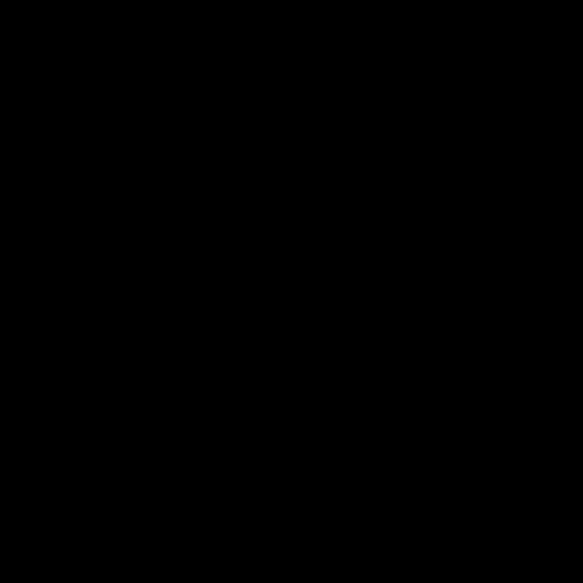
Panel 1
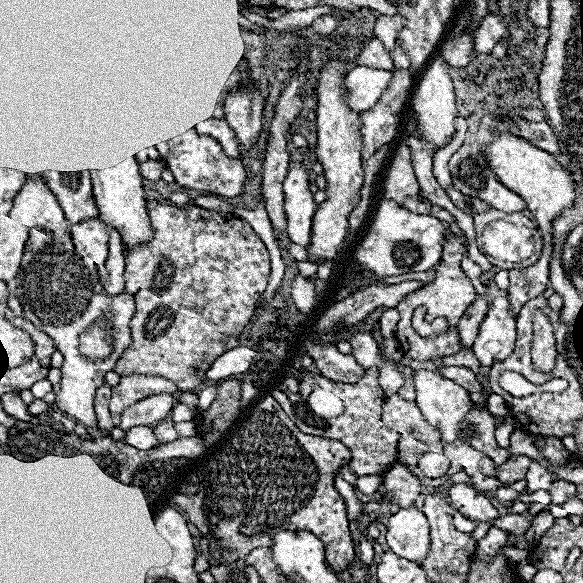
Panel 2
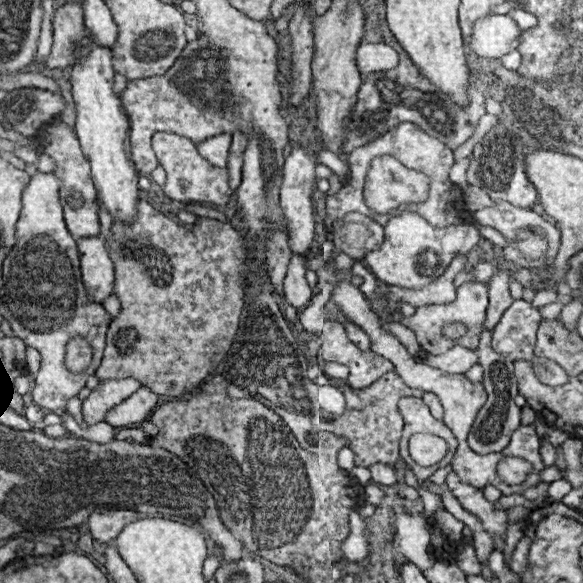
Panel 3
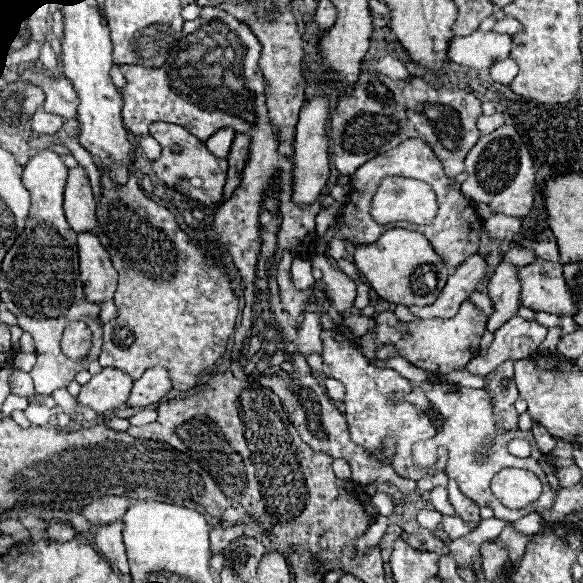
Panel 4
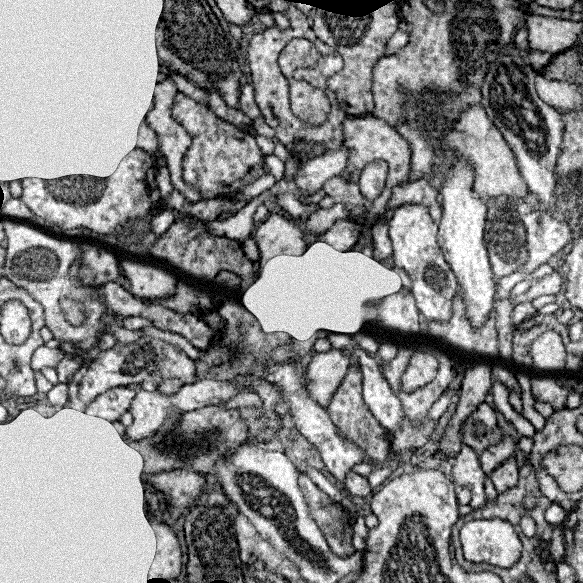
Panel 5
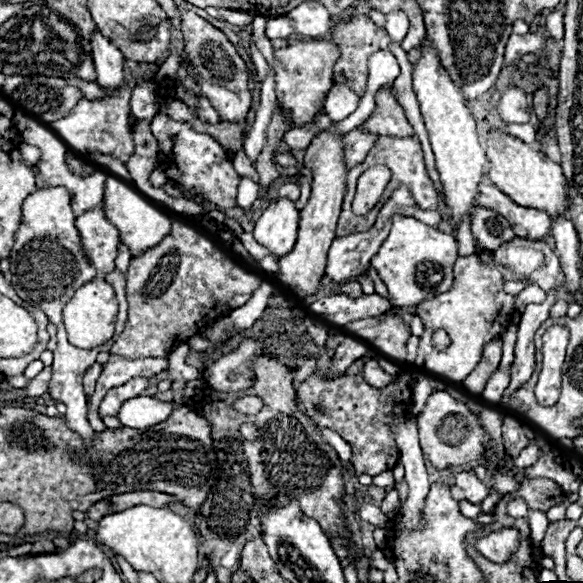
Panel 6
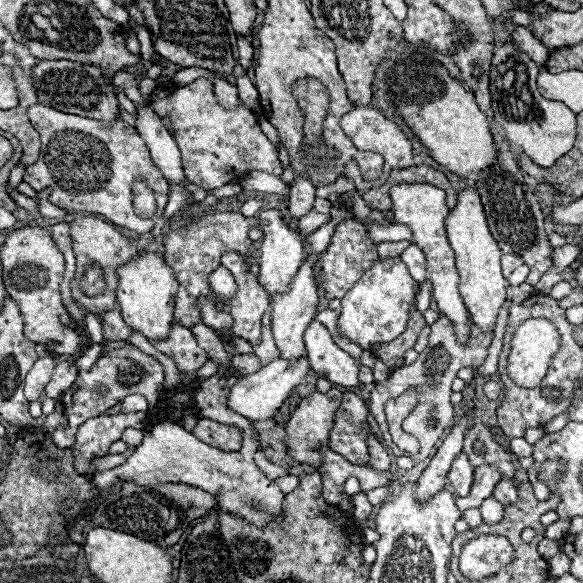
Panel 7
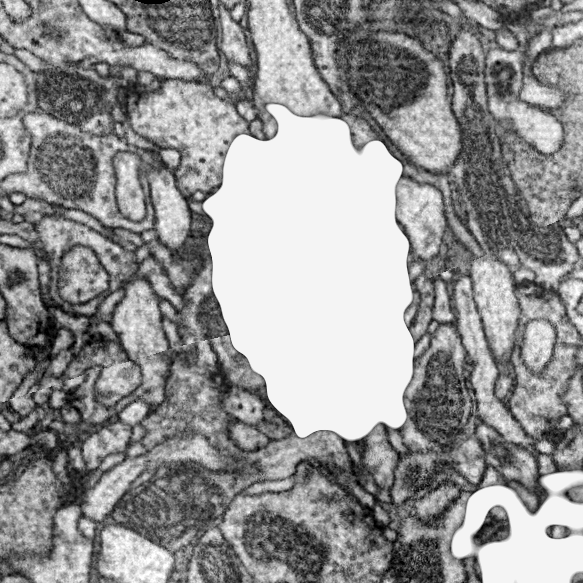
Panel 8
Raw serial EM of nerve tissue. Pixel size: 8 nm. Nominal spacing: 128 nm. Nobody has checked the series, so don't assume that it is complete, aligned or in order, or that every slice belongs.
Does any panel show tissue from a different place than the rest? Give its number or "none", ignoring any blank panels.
none

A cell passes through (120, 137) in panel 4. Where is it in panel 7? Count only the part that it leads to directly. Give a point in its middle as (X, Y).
(147, 288)

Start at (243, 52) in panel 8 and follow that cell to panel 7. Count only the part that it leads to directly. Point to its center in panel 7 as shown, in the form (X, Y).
(242, 7)

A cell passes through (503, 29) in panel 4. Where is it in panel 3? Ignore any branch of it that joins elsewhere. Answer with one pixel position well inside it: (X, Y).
(525, 21)

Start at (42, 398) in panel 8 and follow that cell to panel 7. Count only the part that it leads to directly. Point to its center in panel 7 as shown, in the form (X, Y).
(40, 376)

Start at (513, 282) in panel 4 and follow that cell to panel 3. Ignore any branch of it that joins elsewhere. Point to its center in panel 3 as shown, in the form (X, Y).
(500, 299)

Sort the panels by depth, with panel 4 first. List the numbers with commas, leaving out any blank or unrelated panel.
4, 3, 2, 6, 5, 7, 8

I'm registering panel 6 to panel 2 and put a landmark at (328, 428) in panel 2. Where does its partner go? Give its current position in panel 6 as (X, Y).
(338, 423)

